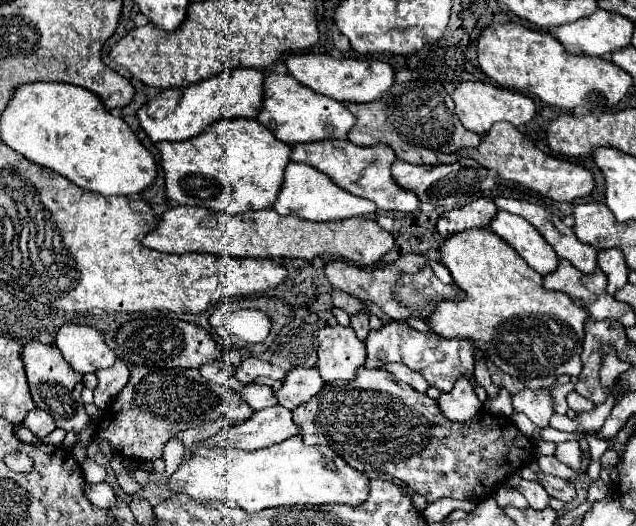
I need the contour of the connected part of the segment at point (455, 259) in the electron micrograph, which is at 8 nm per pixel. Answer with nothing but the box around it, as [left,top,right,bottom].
[428,228,590,380]

